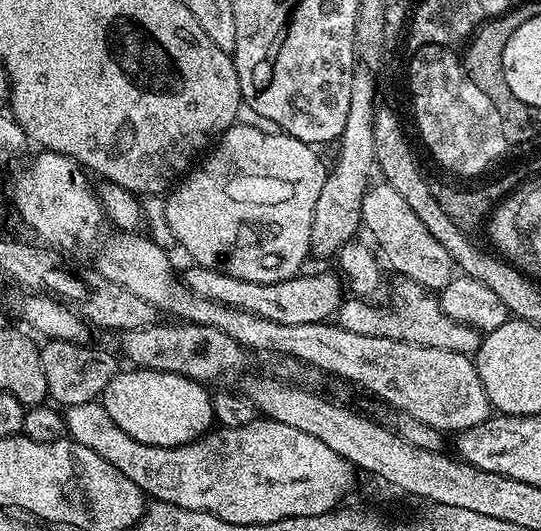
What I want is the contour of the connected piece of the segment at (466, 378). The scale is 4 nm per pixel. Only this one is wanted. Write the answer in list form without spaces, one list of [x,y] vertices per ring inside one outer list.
[[[123,230],[113,231],[112,234],[104,245],[99,245],[101,248],[95,269],[97,275],[116,283],[122,290],[130,290],[130,294],[138,294],[138,298],[154,305],[161,313],[169,312],[172,315],[169,317],[190,324],[214,326],[222,330],[222,334],[237,340],[241,348],[253,353],[277,352],[280,356],[293,356],[320,372],[333,372],[373,392],[378,399],[385,400],[392,410],[399,409],[445,434],[478,426],[493,415],[494,409],[488,401],[471,355],[408,344],[394,338],[354,334],[332,322],[302,322],[302,326],[286,326],[283,322],[258,318],[258,314],[250,314],[241,308],[231,308],[194,294],[178,279],[178,272],[172,269],[168,261],[165,246],[156,245],[147,235]]]

